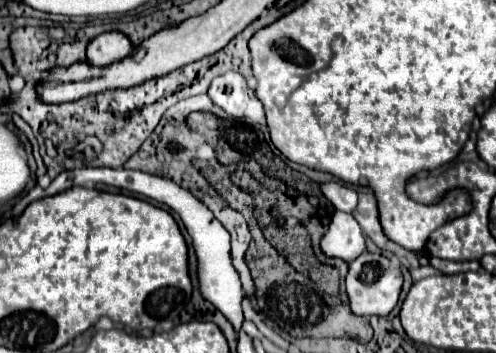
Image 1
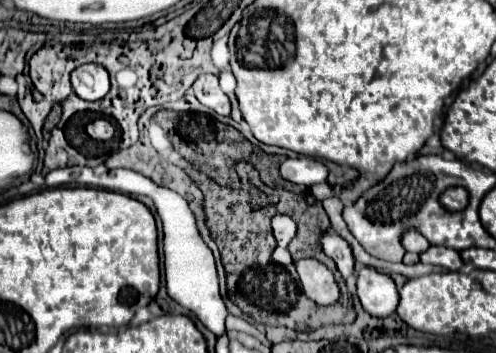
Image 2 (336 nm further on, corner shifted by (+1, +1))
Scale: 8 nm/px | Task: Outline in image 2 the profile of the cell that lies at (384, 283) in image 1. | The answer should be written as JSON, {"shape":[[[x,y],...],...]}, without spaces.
{"shape":[[[361,269],[357,277],[357,297],[363,309],[373,317],[389,317],[399,303],[395,281],[375,269]]]}

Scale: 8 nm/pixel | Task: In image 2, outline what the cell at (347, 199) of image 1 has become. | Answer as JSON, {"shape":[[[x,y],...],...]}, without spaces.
{"shape":[[[297,157],[297,159],[285,159],[281,163],[281,175],[287,181],[311,187],[315,183],[325,183],[327,179],[327,167],[313,159],[313,157]]]}

